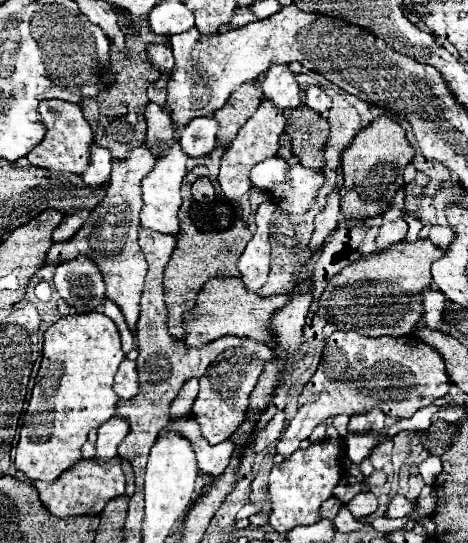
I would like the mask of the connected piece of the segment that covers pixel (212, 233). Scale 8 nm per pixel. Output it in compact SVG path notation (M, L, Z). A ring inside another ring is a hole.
M204 165L190 169L182 181L182 207L178 211L180 235L176 239L176 249L172 253L168 269L164 271L164 291L166 291L166 307L168 307L168 321L170 321L168 331L179 339L186 335L182 327L183 315L196 305L196 297L200 289L204 287L204 283L212 277L218 277L218 279L240 277L236 263L244 247L252 239L252 233L248 231L248 227L244 225L238 227L234 225L234 221L226 229L222 229L218 223L218 217L212 213L212 207L194 201L190 187L196 179L201 177L210 177L208 167Z

